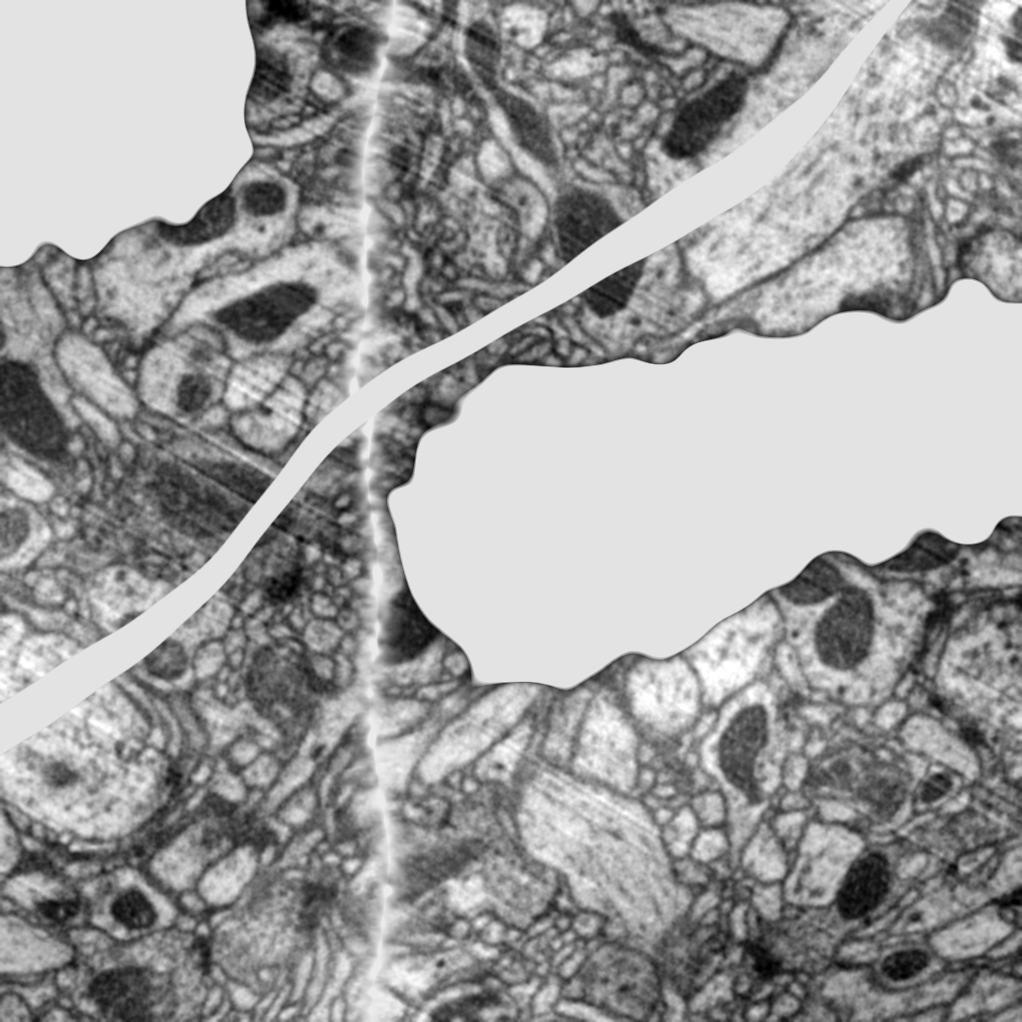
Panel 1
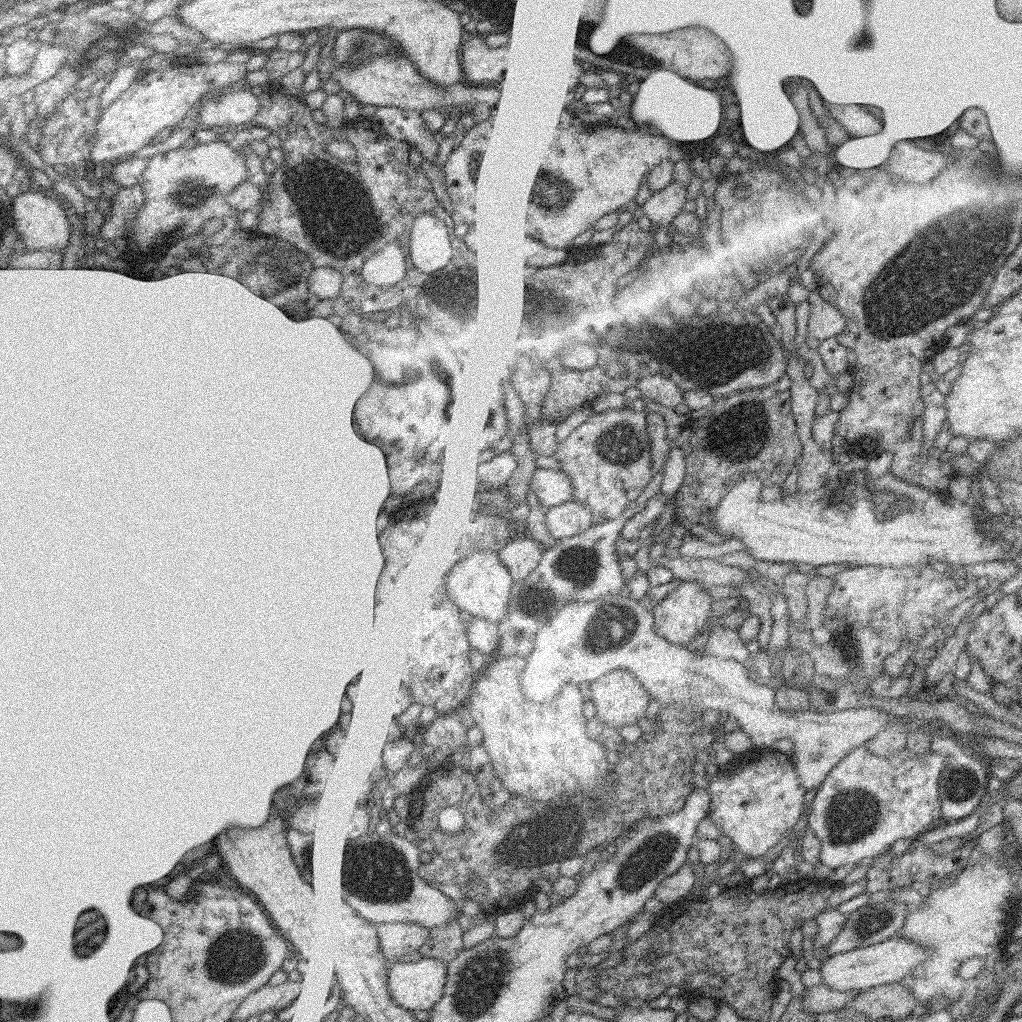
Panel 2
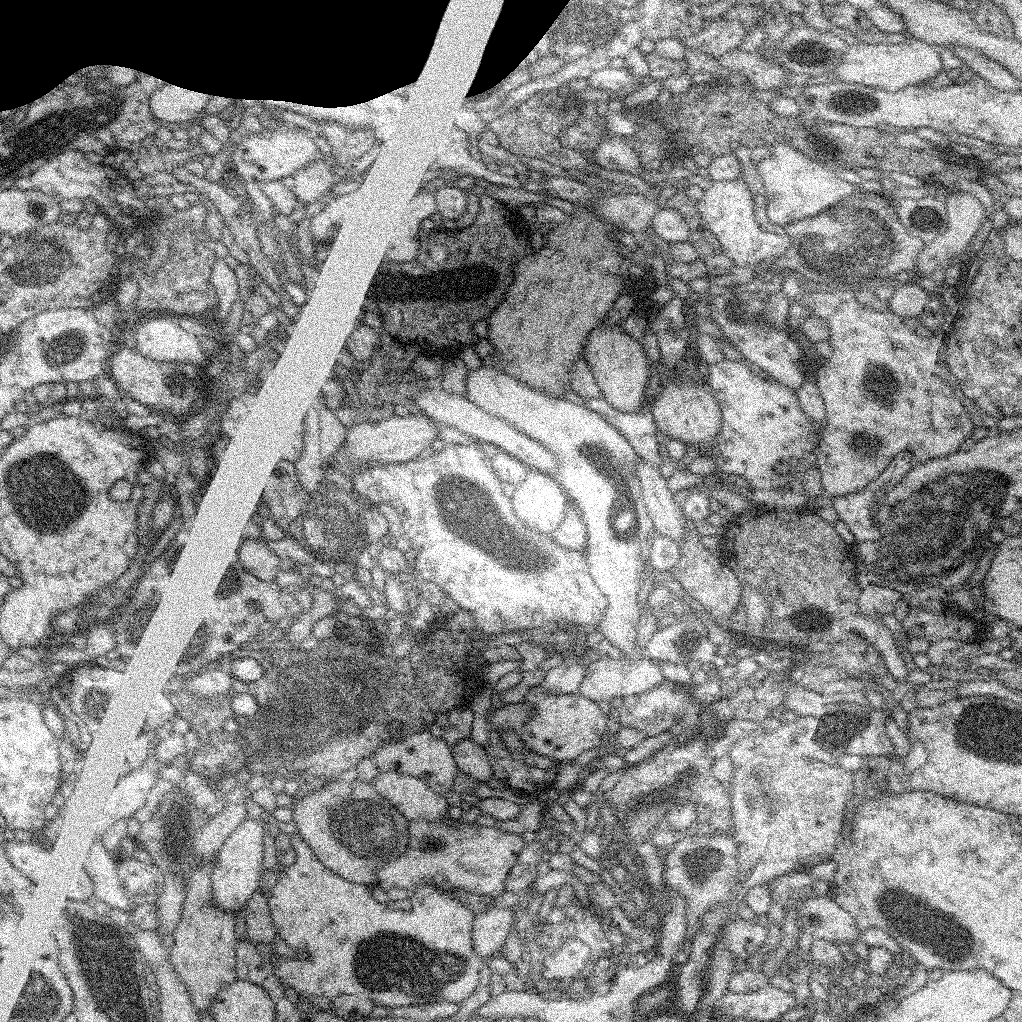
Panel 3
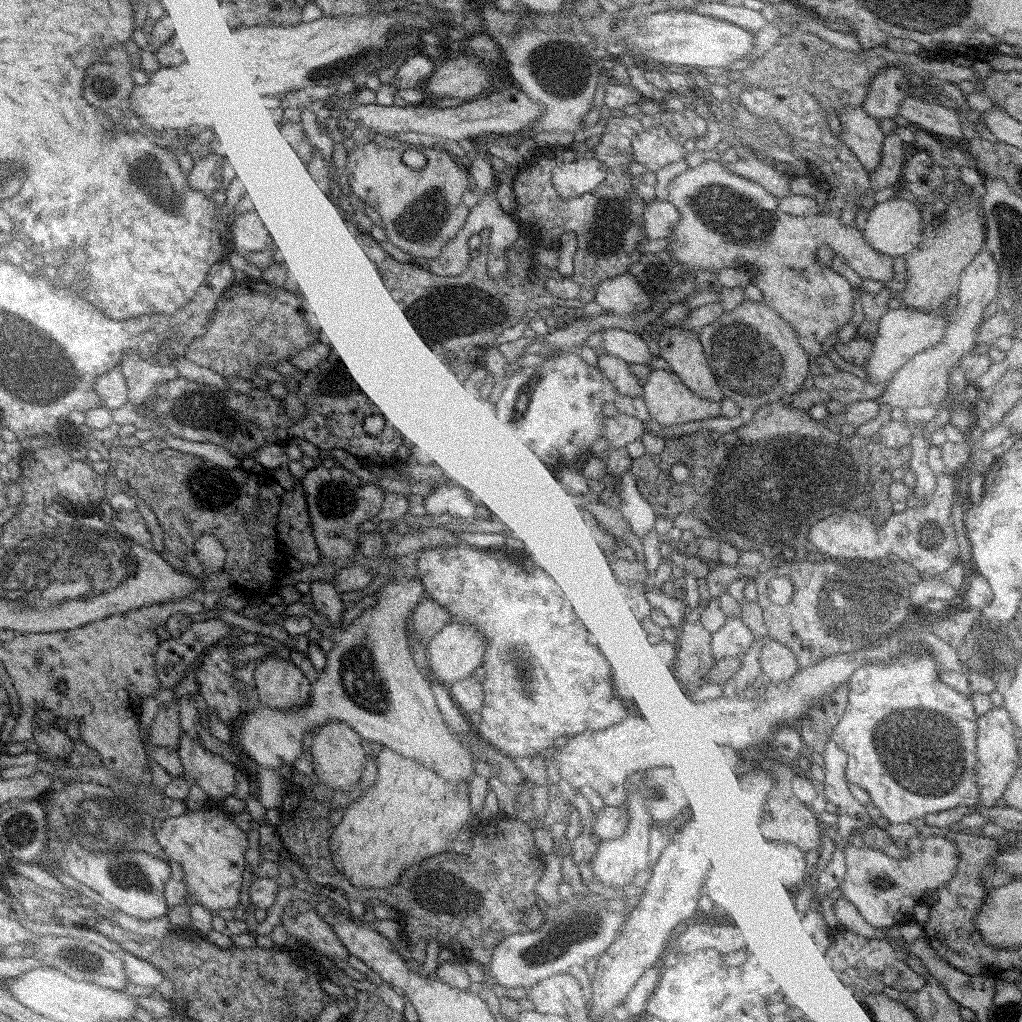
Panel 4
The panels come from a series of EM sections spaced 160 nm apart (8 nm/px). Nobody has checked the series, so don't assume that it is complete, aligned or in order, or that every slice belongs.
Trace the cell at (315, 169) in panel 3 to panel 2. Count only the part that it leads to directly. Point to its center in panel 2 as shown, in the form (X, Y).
(396, 940)

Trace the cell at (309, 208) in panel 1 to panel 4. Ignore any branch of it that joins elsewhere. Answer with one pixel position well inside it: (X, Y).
(659, 217)

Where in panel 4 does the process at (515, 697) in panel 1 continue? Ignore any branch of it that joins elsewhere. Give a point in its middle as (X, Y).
(369, 683)

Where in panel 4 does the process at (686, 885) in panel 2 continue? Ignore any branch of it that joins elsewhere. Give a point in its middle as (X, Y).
(298, 921)

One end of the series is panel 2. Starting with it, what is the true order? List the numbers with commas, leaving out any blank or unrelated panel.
2, 4, 3, 1

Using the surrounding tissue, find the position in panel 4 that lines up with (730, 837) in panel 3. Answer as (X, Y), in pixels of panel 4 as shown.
(396, 251)

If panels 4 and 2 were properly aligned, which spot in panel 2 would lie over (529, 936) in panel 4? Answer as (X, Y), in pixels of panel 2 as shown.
(426, 889)

